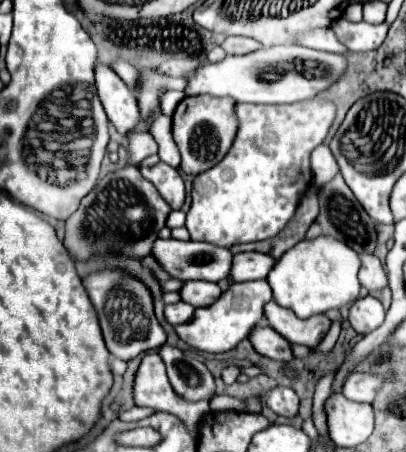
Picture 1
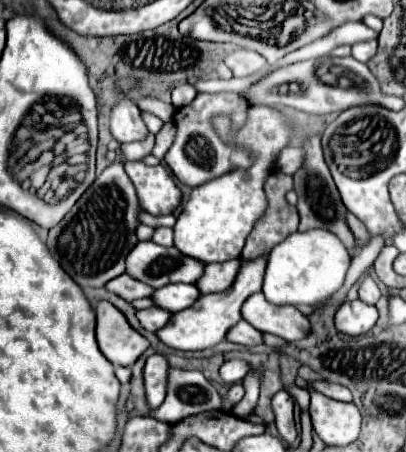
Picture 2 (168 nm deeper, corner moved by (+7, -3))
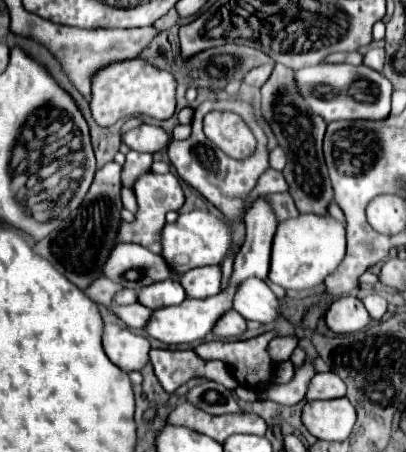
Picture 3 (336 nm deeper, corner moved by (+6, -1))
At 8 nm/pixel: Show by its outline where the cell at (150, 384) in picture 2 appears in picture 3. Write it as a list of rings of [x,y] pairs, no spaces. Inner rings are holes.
[[[150,349],[150,361],[166,393],[176,391],[182,383],[186,383],[192,377],[212,379],[228,389],[238,387],[238,381],[222,361],[204,361],[194,351]]]

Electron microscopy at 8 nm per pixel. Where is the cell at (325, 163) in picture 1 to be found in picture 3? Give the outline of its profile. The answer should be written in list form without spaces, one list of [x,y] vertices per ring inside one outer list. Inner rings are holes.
[[[276,147],[270,151],[270,167],[276,171],[284,171],[286,167],[286,153],[282,151],[282,147]]]

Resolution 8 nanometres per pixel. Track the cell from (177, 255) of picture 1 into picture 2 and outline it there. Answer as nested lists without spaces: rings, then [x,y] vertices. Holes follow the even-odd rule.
[[[139,241],[125,257],[125,273],[153,289],[169,283],[195,283],[203,275],[203,269],[201,261],[153,241]]]

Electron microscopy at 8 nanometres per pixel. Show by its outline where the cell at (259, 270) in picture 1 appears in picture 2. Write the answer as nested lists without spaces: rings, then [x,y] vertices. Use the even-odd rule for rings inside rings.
[[[239,259],[205,265],[205,271],[203,271],[203,275],[201,275],[201,279],[197,281],[195,287],[201,293],[221,293],[221,291],[227,291],[227,287],[231,287],[231,283],[237,277],[239,265],[241,265]]]

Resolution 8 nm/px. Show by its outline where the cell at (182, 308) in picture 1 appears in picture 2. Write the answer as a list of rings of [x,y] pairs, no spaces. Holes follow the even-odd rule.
[[[149,307],[149,309],[137,311],[137,319],[139,319],[141,327],[147,329],[147,331],[161,329],[169,321],[169,315],[171,313],[165,311],[165,309],[161,309],[161,307]]]

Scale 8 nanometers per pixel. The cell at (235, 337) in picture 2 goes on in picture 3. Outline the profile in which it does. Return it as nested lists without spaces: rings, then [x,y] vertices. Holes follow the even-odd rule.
[[[232,309],[230,313],[226,313],[226,317],[222,317],[222,321],[218,321],[218,329],[214,329],[214,335],[224,339],[224,337],[242,335],[244,331],[246,331],[246,319]]]

